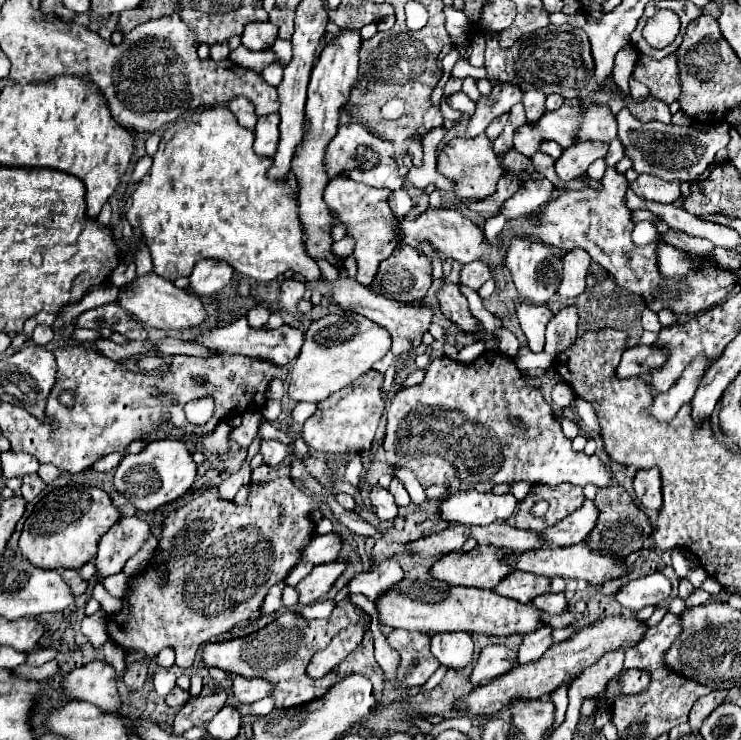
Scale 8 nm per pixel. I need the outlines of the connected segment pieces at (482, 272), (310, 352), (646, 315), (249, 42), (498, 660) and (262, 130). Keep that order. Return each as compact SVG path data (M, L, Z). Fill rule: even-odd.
M473 261L473 263L467 263L461 269L461 273L459 273L459 285L467 285L467 287L471 287L471 289L477 291L489 277L491 277L489 267L483 261Z
M331 313L313 321L305 331L305 343L291 365L289 397L295 401L323 401L331 393L351 385L391 349L391 333L379 323L355 313Z
M645 307L643 315L641 315L641 325L643 325L645 331L655 331L655 333L657 333L657 331L661 329L661 323L659 323L659 319L657 319L657 313L651 311L649 307Z
M255 21L249 23L241 35L241 41L247 49L251 51L259 51L259 49L267 49L277 37L277 27L269 21Z
M489 645L481 649L479 659L473 665L469 681L475 685L489 683L491 679L507 673L517 659L517 651L509 651L503 645Z
M263 115L255 125L255 153L263 157L273 157L279 141L279 115Z

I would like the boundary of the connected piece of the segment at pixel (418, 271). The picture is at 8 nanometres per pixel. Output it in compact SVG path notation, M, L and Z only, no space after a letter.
M401 243L399 249L395 249L395 253L387 261L381 261L379 273L375 275L375 281L371 283L369 289L379 295L385 295L387 299L393 299L393 301L417 303L425 297L429 287L431 287L431 261L417 249Z

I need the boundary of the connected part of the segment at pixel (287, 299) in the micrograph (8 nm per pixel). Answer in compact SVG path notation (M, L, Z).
M285 279L281 283L281 299L279 299L281 307L287 309L287 311L291 311L293 315L301 315L295 305L303 297L303 291L305 291L305 283L301 283L297 279Z

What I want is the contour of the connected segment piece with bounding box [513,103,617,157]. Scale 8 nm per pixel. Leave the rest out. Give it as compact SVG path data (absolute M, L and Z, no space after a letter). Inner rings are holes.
M563 105L561 109L557 111L551 111L551 113L543 113L541 119L537 119L535 123L525 123L521 125L517 131L515 131L515 137L513 137L513 145L519 153L523 153L525 157L533 157L541 143L545 141L557 141L563 149L571 147L573 139L579 139L579 141L603 141L603 143L609 143L617 137L617 123L615 123L615 115L611 115L611 111L605 107L605 105L587 105L587 107L569 107L569 105Z

